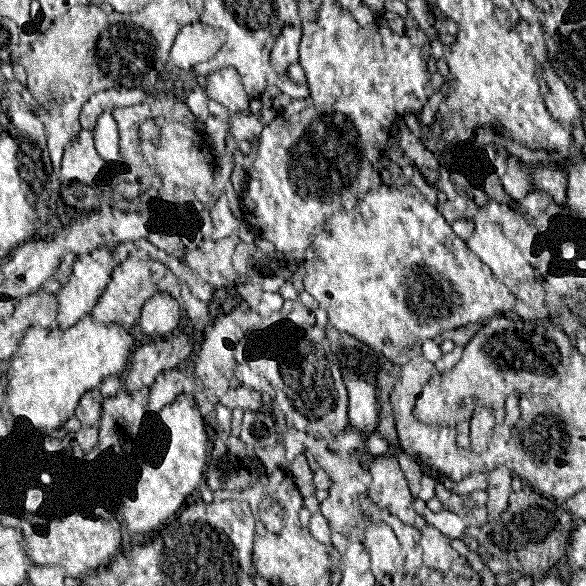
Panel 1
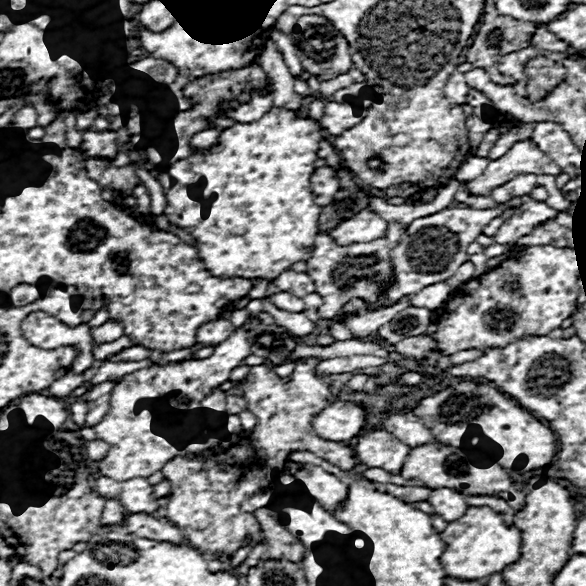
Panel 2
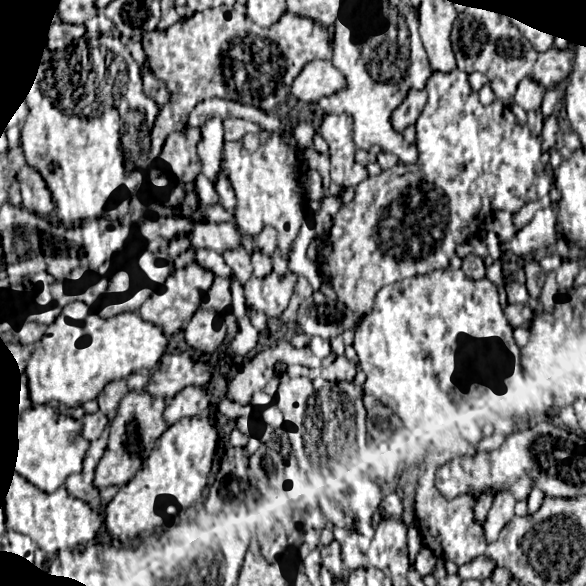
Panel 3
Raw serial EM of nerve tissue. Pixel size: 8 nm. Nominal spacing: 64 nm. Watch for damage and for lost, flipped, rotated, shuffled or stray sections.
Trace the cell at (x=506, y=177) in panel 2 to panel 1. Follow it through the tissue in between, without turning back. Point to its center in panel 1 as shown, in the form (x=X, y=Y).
(x=437, y=553)

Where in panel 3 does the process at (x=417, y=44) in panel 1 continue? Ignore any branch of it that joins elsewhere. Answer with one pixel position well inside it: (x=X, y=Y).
(x=533, y=120)

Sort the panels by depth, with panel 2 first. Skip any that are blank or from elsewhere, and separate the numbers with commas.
2, 3, 1

